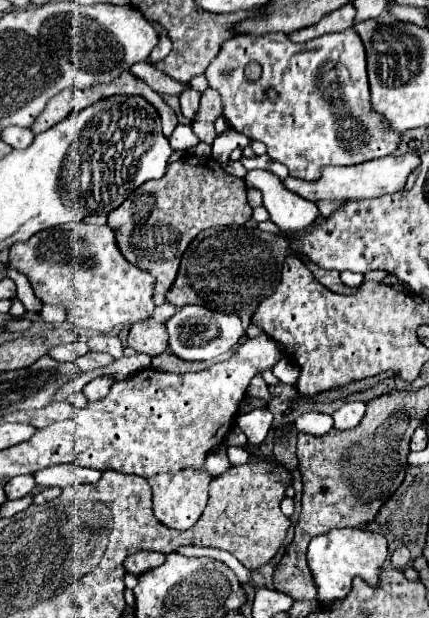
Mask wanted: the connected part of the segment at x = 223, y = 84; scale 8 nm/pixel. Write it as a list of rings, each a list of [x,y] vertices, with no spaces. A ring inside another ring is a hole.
[[[350,26],[342,32],[324,34],[304,44],[294,44],[286,34],[266,34],[266,36],[234,36],[222,44],[218,56],[208,66],[206,74],[210,88],[218,90],[224,104],[224,118],[230,126],[242,132],[250,140],[260,140],[268,148],[268,156],[288,166],[290,176],[302,180],[314,180],[320,168],[326,164],[352,166],[376,158],[390,156],[400,146],[400,132],[388,128],[382,116],[372,112],[370,102],[370,82],[366,72],[366,50]],[[248,62],[258,62],[262,66],[262,76],[258,80],[248,80],[244,68]],[[266,88],[278,90],[278,100],[268,100],[264,96]]]

